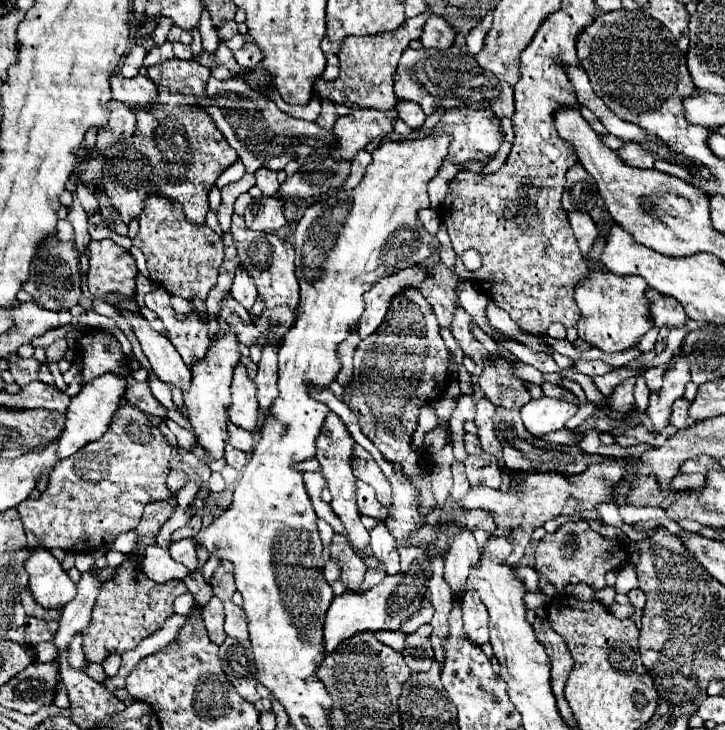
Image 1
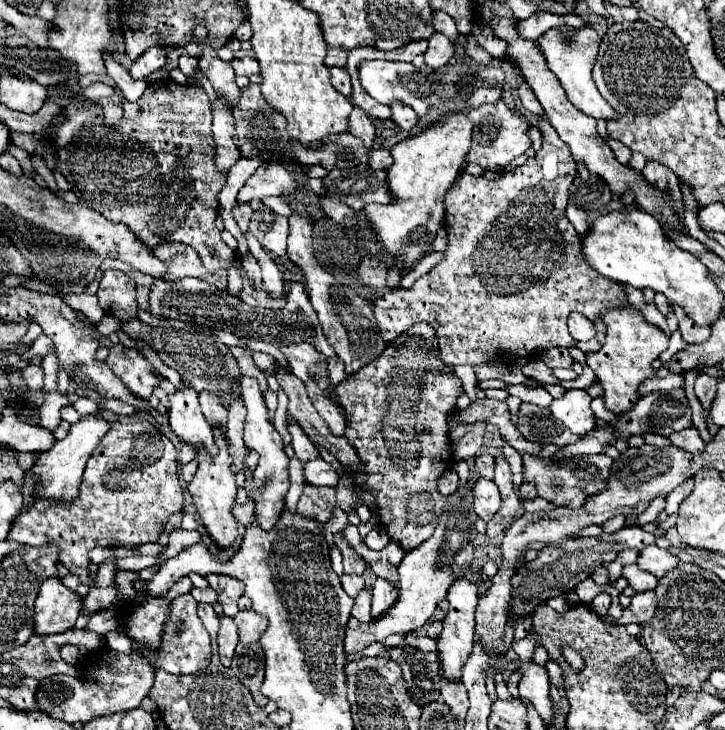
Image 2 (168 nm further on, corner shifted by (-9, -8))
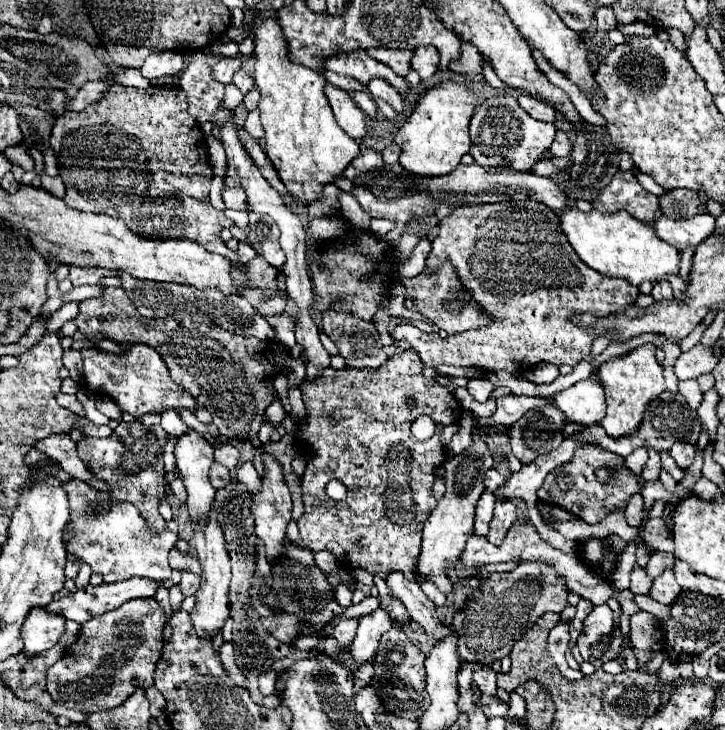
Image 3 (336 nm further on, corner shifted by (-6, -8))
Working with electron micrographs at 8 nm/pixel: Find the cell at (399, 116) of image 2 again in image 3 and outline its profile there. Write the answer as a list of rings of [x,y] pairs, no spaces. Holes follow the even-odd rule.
[[[374,78],[370,84],[368,84],[368,90],[370,90],[370,94],[374,96],[374,98],[380,98],[380,100],[384,100],[384,102],[388,102],[400,116],[404,116],[404,100],[402,100],[402,96],[388,84],[388,82],[384,82],[382,78]]]

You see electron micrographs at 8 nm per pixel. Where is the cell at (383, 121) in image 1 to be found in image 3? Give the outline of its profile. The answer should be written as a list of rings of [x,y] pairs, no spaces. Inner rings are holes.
[[[326,84],[326,96],[328,102],[334,110],[334,116],[338,120],[338,124],[342,126],[342,130],[346,134],[350,134],[356,142],[362,142],[364,134],[366,134],[366,118],[364,112],[356,106],[356,102],[342,90]]]

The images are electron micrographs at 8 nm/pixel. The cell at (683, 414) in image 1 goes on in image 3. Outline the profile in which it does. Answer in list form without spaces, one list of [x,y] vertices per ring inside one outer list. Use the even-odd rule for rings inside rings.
[[[676,442],[676,446],[672,446],[670,452],[680,468],[688,468],[694,460],[694,446],[688,442]]]

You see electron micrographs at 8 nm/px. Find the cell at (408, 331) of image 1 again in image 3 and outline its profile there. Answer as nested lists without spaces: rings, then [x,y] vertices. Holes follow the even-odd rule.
[[[410,348],[410,350],[404,350],[402,354],[390,356],[388,362],[386,362],[384,366],[380,366],[380,368],[360,368],[360,370],[356,370],[356,368],[342,368],[342,370],[326,368],[326,370],[322,370],[322,374],[320,374],[314,382],[304,380],[302,386],[300,386],[300,388],[302,388],[302,394],[304,394],[306,410],[308,410],[308,426],[306,426],[306,428],[300,426],[296,438],[298,438],[298,442],[302,442],[300,446],[310,446],[310,448],[314,448],[314,456],[308,460],[306,472],[304,472],[304,476],[302,476],[304,514],[302,514],[300,520],[298,520],[302,544],[308,546],[308,548],[314,550],[314,552],[318,552],[318,550],[330,550],[330,552],[334,552],[334,556],[342,562],[342,566],[350,566],[350,568],[358,568],[358,566],[360,566],[360,568],[366,568],[368,572],[380,574],[382,578],[386,578],[386,574],[392,572],[392,570],[400,570],[402,574],[406,574],[406,578],[416,578],[416,576],[414,576],[414,568],[416,568],[416,560],[418,560],[418,554],[420,554],[422,528],[424,528],[426,518],[432,514],[432,510],[434,510],[436,504],[438,504],[436,498],[434,498],[434,494],[432,494],[434,474],[436,474],[436,470],[446,462],[446,448],[444,448],[444,444],[442,444],[442,440],[440,440],[440,434],[442,434],[444,426],[448,426],[448,424],[452,424],[452,422],[458,422],[460,416],[462,416],[462,406],[458,404],[458,400],[454,398],[454,394],[452,394],[446,386],[442,386],[442,384],[438,384],[438,382],[434,382],[434,380],[428,380],[428,378],[422,374],[422,368],[424,368],[424,364],[420,362],[420,356],[416,354],[416,350]],[[408,400],[412,400],[414,404],[410,406]],[[422,414],[428,414],[428,416],[436,422],[436,426],[438,426],[436,436],[430,438],[430,440],[426,440],[426,442],[416,440],[416,438],[412,436],[412,432],[410,432],[410,424],[412,424],[418,416],[422,416]],[[334,478],[340,480],[340,482],[346,486],[346,490],[348,490],[348,496],[346,496],[344,502],[334,502],[334,500],[330,500],[330,498],[326,496],[326,492],[324,492],[324,486],[326,486],[330,480],[334,480]],[[356,540],[362,540],[362,548],[356,546]]]

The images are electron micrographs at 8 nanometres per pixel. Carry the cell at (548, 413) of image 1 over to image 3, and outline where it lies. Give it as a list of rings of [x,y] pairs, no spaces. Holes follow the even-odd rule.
[[[590,376],[568,390],[554,394],[554,404],[564,412],[568,422],[576,422],[580,426],[598,424],[606,414],[604,388],[598,376]]]

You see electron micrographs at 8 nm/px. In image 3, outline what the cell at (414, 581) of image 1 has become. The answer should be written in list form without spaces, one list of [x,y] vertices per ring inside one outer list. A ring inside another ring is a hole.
[[[474,440],[470,444],[468,450],[464,450],[462,454],[448,458],[448,462],[444,464],[446,468],[446,494],[444,498],[438,502],[436,510],[428,516],[426,524],[424,524],[424,532],[422,532],[422,550],[420,550],[420,558],[416,562],[416,578],[420,582],[432,582],[438,584],[440,592],[450,594],[452,592],[452,580],[448,578],[446,570],[450,566],[456,566],[456,562],[460,560],[466,540],[474,534],[474,510],[476,510],[476,502],[480,498],[480,494],[484,492],[484,472],[492,466],[492,454],[488,450],[488,446],[484,444],[484,440]]]

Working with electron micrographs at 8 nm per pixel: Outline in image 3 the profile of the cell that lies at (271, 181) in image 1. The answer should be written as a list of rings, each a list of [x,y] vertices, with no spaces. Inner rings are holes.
[[[324,310],[320,318],[320,328],[330,336],[330,340],[336,344],[338,352],[346,358],[346,366],[350,368],[380,368],[388,358],[382,352],[378,330],[372,322],[364,322],[362,318],[356,318],[356,314],[348,314],[342,310]]]

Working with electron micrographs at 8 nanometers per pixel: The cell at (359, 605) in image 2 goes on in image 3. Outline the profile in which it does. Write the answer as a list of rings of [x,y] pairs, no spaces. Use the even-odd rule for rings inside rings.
[[[340,618],[338,624],[334,626],[332,636],[342,644],[342,646],[350,646],[352,638],[356,636],[356,626],[358,626],[358,618]]]

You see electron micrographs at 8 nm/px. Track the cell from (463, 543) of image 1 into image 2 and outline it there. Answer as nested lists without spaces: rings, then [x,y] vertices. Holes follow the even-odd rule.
[[[459,578],[455,586],[451,586],[447,600],[449,600],[449,612],[443,620],[443,632],[437,638],[437,652],[439,652],[439,668],[443,678],[451,682],[461,680],[461,670],[473,650],[473,634],[475,634],[475,606],[477,606],[477,588],[479,584],[469,578]]]

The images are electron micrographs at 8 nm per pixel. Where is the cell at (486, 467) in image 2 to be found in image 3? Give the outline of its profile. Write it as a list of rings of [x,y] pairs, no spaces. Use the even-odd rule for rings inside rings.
[[[492,468],[492,470],[488,470],[486,476],[484,476],[484,484],[486,484],[486,488],[488,488],[490,492],[496,492],[500,486],[504,486],[504,478]]]

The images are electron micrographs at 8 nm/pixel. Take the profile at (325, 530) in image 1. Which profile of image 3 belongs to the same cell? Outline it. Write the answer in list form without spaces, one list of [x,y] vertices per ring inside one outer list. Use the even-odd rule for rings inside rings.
[[[338,584],[336,587],[336,593],[335,593],[335,598],[338,600],[338,603],[345,607],[348,608],[352,604],[351,599],[354,590],[348,588],[347,586],[343,584]]]

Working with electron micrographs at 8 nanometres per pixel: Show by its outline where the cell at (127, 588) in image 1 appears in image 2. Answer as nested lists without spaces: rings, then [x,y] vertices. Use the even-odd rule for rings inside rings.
[[[177,596],[171,604],[171,618],[167,620],[167,630],[163,634],[163,650],[159,650],[159,654],[151,658],[151,662],[155,662],[157,668],[163,668],[171,674],[193,674],[205,670],[211,662],[211,638],[205,626],[199,622],[195,610],[197,602],[193,596]],[[179,622],[183,622],[181,632],[177,630]]]

